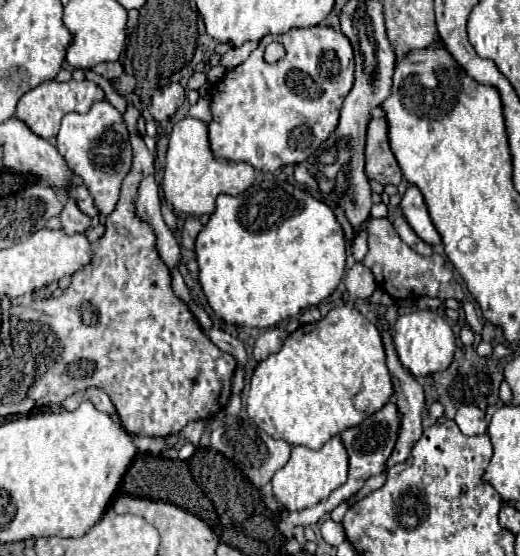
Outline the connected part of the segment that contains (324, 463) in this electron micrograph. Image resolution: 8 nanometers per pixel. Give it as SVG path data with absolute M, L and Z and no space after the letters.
M334 436L320 450L294 446L288 464L274 474L272 490L274 490L274 496L288 510L300 510L328 500L330 492L334 492L346 480L348 480L348 452L340 436Z

